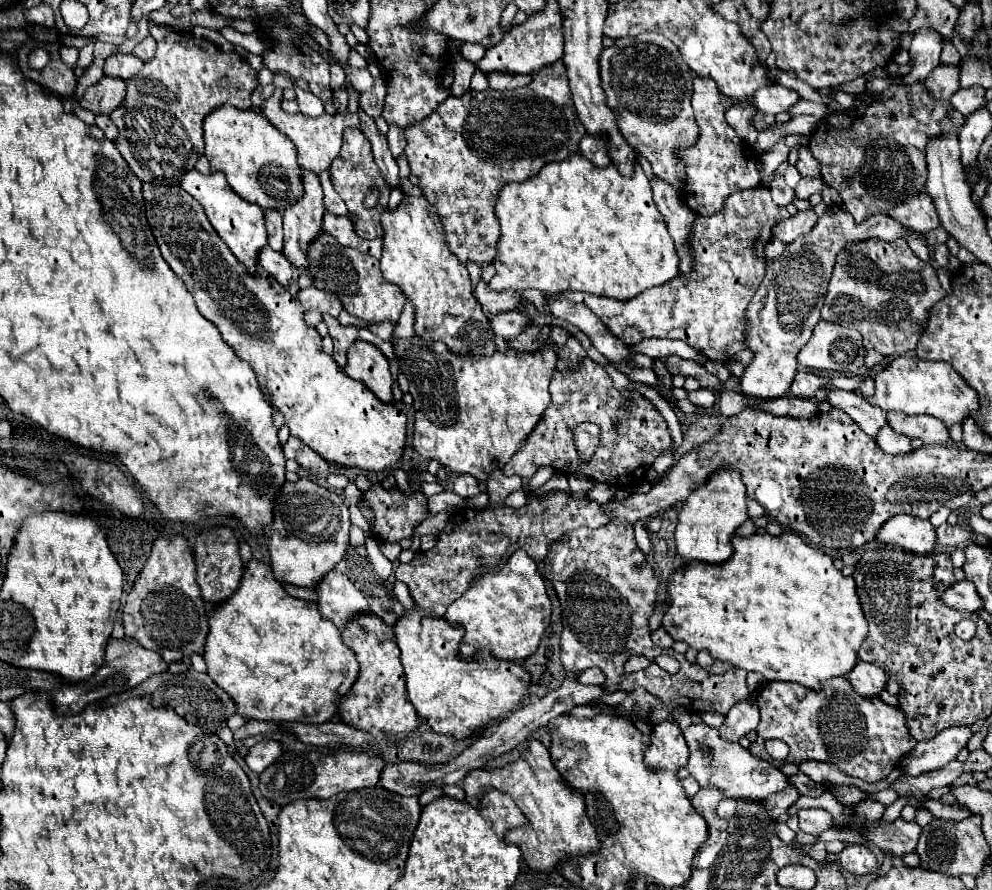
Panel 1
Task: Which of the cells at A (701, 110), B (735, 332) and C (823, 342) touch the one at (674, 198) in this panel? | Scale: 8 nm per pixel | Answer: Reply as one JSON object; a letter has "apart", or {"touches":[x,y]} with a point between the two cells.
{"A":{"touches":[687,204]},"B":{"touches":[689,249]},"C":"apart"}

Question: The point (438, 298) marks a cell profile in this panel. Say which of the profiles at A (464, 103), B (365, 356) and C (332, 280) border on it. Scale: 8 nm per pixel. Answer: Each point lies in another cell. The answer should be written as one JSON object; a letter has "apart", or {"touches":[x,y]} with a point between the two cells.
{"A":{"touches":[443,230]},"B":"apart","C":{"touches":[390,281]}}

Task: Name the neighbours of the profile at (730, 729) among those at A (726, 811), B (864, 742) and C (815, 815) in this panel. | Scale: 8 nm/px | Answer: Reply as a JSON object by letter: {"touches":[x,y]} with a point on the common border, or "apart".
{"A":"apart","B":{"touches":[759,711]},"C":"apart"}

